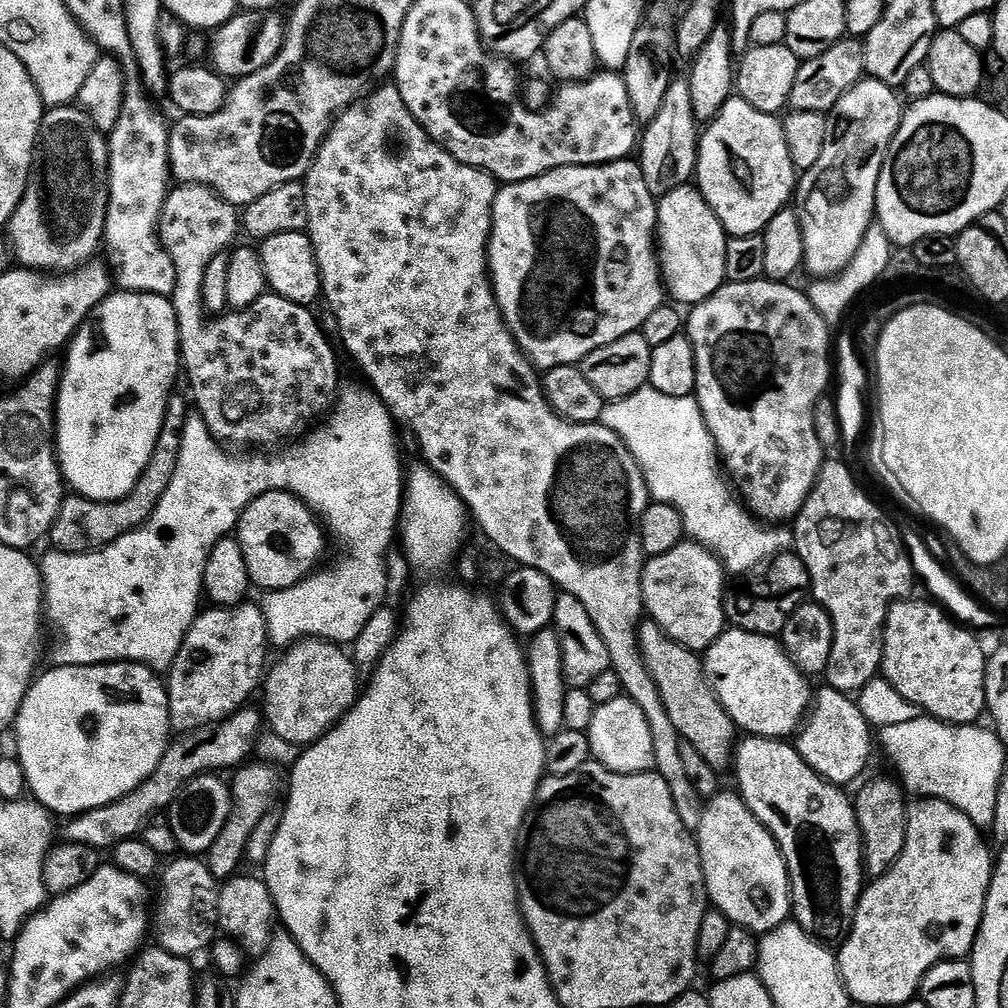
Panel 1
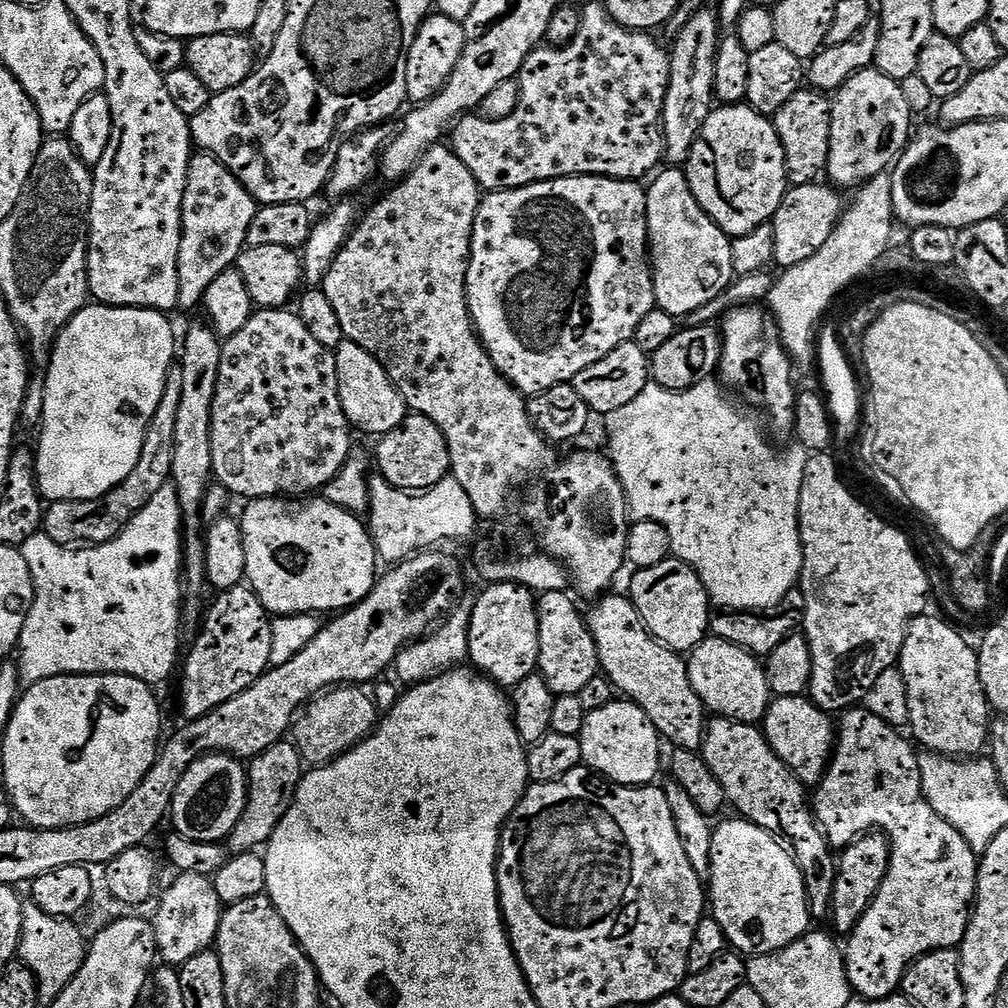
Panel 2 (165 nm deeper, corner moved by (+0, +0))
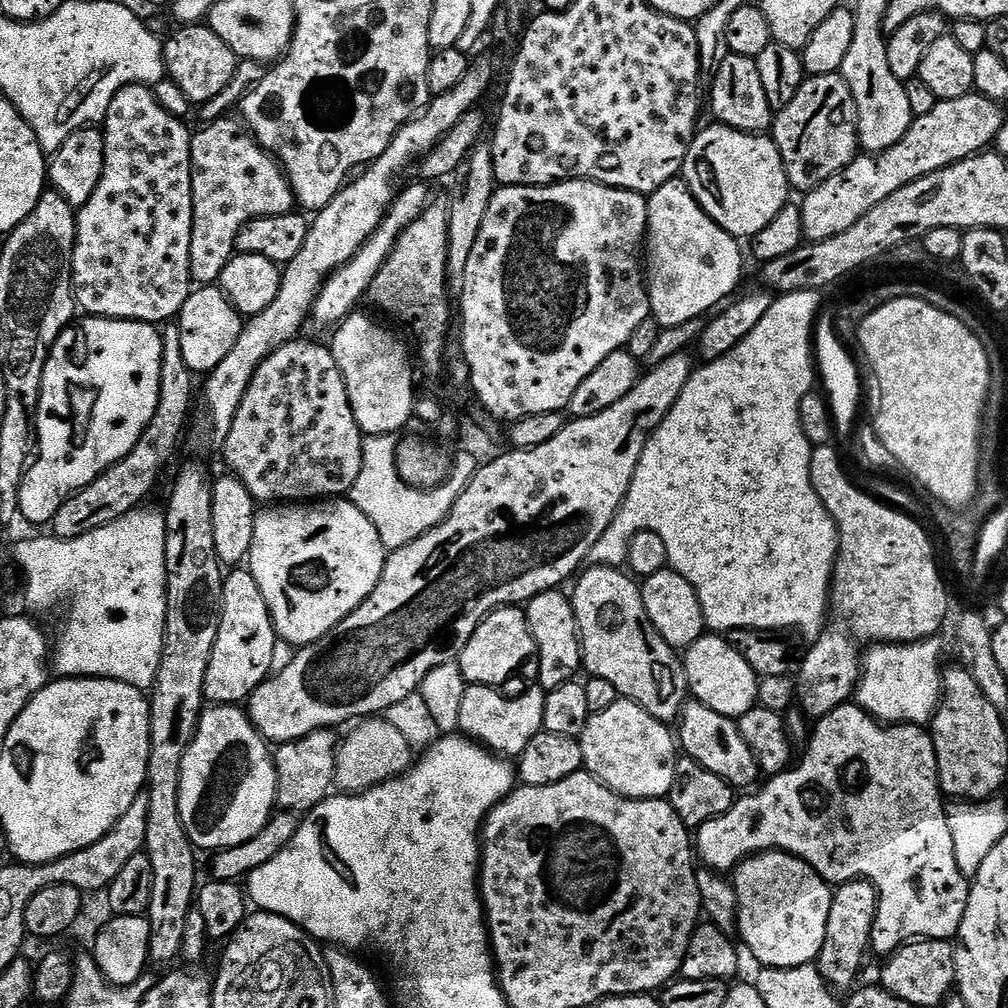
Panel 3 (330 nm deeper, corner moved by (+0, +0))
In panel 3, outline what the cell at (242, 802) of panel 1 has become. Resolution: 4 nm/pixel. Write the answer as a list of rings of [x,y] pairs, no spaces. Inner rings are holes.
[[[332,730],[311,732],[297,740],[291,740],[275,749],[277,805],[285,812],[307,814],[314,806],[328,799],[336,782],[336,753],[338,736]]]

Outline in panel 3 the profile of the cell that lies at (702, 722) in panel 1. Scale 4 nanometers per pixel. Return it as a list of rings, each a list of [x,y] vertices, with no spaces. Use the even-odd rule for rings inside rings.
[[[592,566],[587,570],[579,573],[575,581],[576,589],[570,592],[576,625],[580,627],[583,671],[588,676],[606,678],[606,682],[613,684],[614,690],[618,690],[625,701],[635,704],[637,709],[647,712],[656,720],[672,722],[676,715],[677,719],[683,713],[690,696],[683,659],[678,655],[677,649],[671,648],[658,634],[658,630],[654,630],[642,602],[641,585],[627,571],[599,566]]]

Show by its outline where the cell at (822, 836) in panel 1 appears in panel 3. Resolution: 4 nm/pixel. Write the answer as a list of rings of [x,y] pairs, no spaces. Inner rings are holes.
[[[688,702],[684,706],[683,720],[684,733],[678,736],[678,740],[690,759],[706,766],[710,774],[718,774],[718,778],[722,778],[736,790],[744,790],[740,788],[754,783],[758,778],[761,779],[762,773],[758,762],[750,746],[746,746],[735,719],[719,716],[717,712],[709,712],[699,702]]]

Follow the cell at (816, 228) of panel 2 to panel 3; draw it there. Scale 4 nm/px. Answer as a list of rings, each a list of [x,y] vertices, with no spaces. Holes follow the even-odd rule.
[[[976,90],[953,100],[937,99],[930,113],[913,119],[908,132],[897,144],[879,155],[857,155],[850,166],[826,178],[826,182],[803,197],[804,204],[799,205],[799,210],[800,229],[804,231],[805,241],[825,240],[834,238],[834,234],[842,234],[842,230],[850,230],[862,214],[874,210],[878,202],[890,198],[894,190],[902,190],[902,186],[926,174],[934,174],[985,151],[1006,122],[1002,109],[999,103]]]

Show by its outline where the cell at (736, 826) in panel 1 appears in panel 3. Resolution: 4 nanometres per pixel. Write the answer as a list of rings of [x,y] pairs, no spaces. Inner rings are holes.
[[[759,852],[740,863],[734,873],[738,894],[736,932],[743,947],[766,968],[797,968],[819,961],[822,942],[826,942],[826,922],[830,919],[833,889],[799,855],[792,852]]]

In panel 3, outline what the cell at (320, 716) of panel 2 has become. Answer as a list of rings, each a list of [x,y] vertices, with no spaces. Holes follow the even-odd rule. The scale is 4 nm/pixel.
[[[364,718],[348,737],[341,739],[336,753],[335,787],[344,794],[365,792],[374,786],[403,776],[414,763],[414,748],[397,727],[384,718]]]

